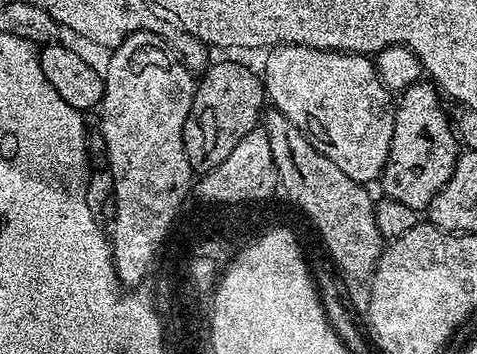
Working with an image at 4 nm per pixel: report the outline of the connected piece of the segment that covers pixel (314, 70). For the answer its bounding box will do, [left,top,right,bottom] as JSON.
[262,44,396,182]

